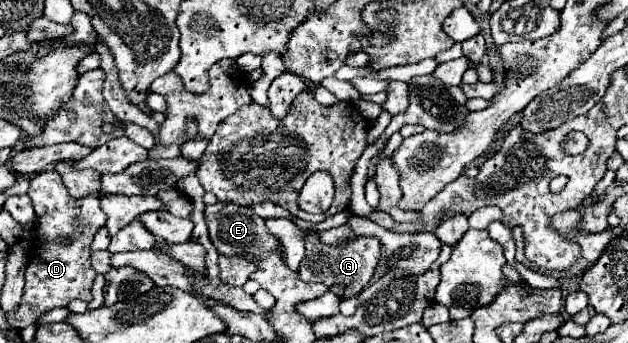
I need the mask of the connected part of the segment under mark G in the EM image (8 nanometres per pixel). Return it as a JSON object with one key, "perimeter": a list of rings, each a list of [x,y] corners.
{"perimeter":[[[308,231],[306,237],[306,257],[300,263],[298,275],[302,281],[318,281],[328,285],[332,293],[336,293],[340,299],[358,295],[374,275],[374,267],[380,259],[380,241],[378,237],[356,237],[352,241],[344,241],[338,247],[326,245],[320,241],[318,231]]]}

